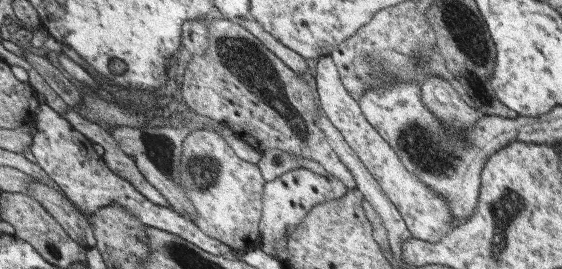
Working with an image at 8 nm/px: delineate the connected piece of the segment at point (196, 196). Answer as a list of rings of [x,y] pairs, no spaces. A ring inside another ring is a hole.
[[[196,129],[185,139],[185,161],[182,162],[183,184],[199,215],[190,219],[210,237],[232,249],[260,247],[263,192],[267,179],[258,164],[242,160],[214,129]]]

